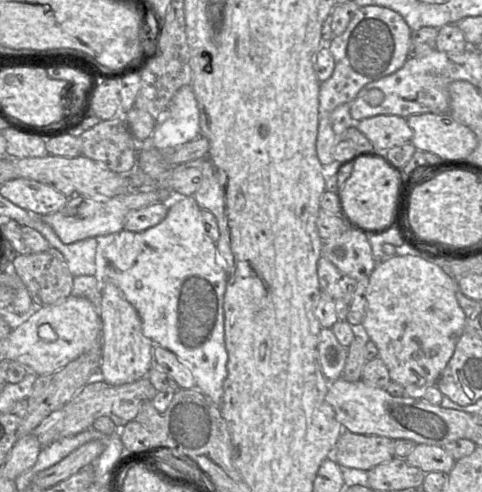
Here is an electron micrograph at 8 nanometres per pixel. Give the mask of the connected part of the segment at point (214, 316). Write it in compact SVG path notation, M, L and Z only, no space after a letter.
M186 196L171 205L164 220L154 227L138 233L122 229L114 234L113 241L105 248L105 258L104 284L111 282L116 285L136 309L143 335L154 344L173 352L191 371L196 388L220 407L228 361L223 310L226 271L216 243L206 233L201 209L193 196Z

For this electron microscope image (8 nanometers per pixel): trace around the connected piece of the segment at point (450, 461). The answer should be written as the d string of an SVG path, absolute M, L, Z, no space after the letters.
M417 444L405 461L424 473L443 472L445 474L451 471L456 462L444 447L426 444Z

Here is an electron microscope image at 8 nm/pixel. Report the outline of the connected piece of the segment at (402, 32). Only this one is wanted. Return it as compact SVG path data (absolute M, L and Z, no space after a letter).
M359 7L346 30L329 42L335 66L331 77L320 83L319 112L331 114L338 106L351 103L367 84L399 70L408 58L411 32L404 19L391 9Z

